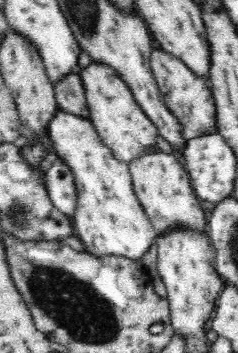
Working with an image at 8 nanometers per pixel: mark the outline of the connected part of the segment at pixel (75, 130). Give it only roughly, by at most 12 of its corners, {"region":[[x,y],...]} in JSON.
{"region":[[91,122],[51,124],[79,194],[73,234],[141,265],[158,232],[128,163]]}

